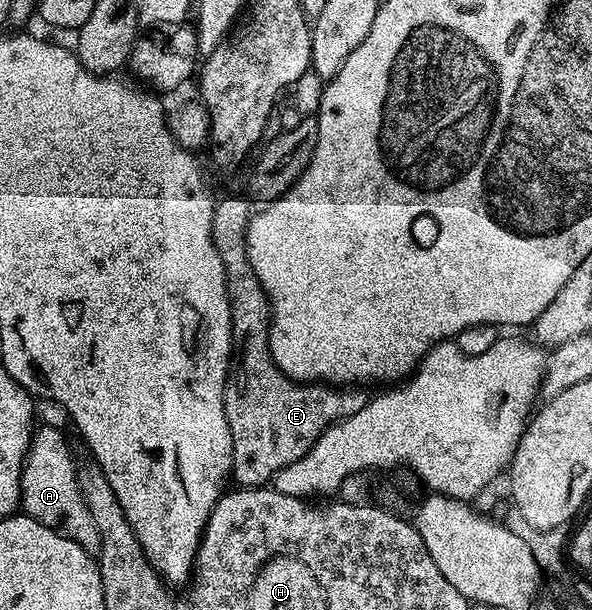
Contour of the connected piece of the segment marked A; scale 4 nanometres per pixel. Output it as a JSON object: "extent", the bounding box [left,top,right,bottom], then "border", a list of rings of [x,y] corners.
{"extent":[21,424,103,554],"border":[[[40,424],[31,434],[31,450],[27,453],[27,461],[23,464],[23,496],[21,498],[21,509],[24,514],[37,523],[45,523],[53,531],[61,536],[73,539],[87,553],[98,554],[103,540],[97,535],[97,523],[93,523],[93,515],[89,515],[89,507],[85,507],[85,499],[81,495],[81,487],[77,487],[77,457],[71,454],[71,445],[67,437],[59,429],[51,425]]]}

